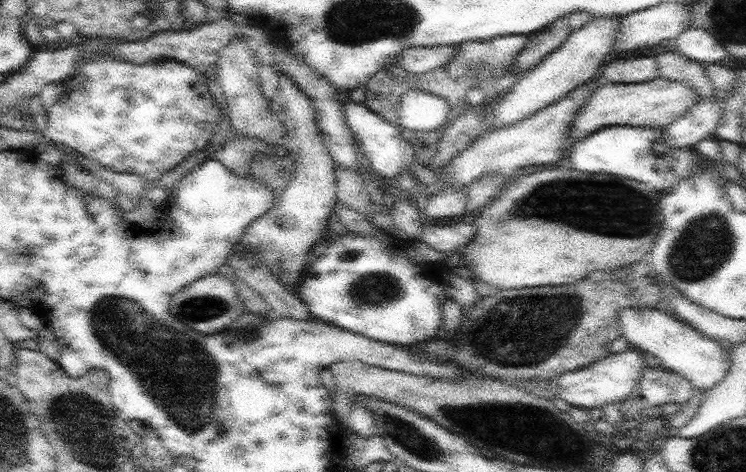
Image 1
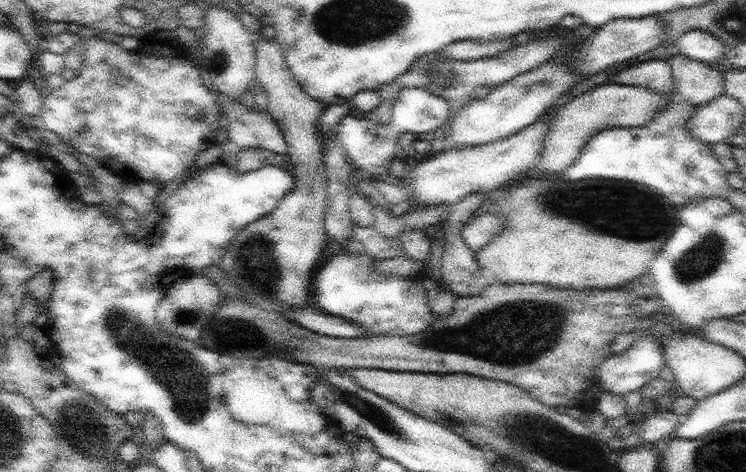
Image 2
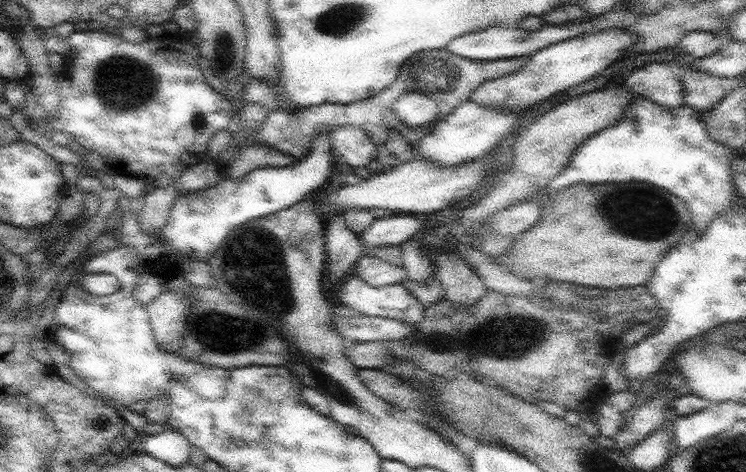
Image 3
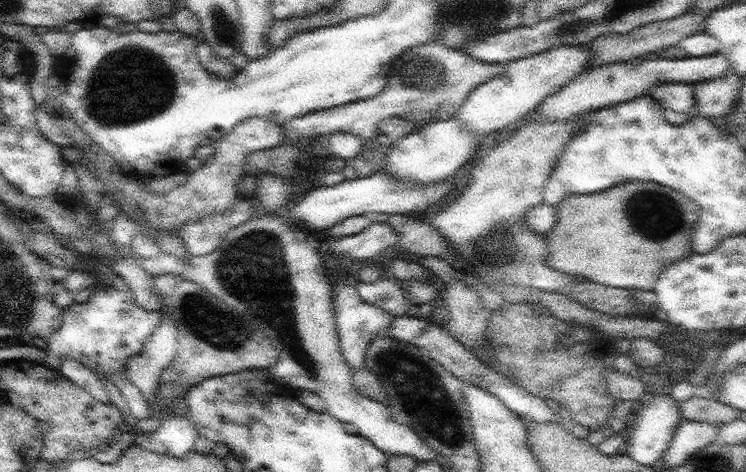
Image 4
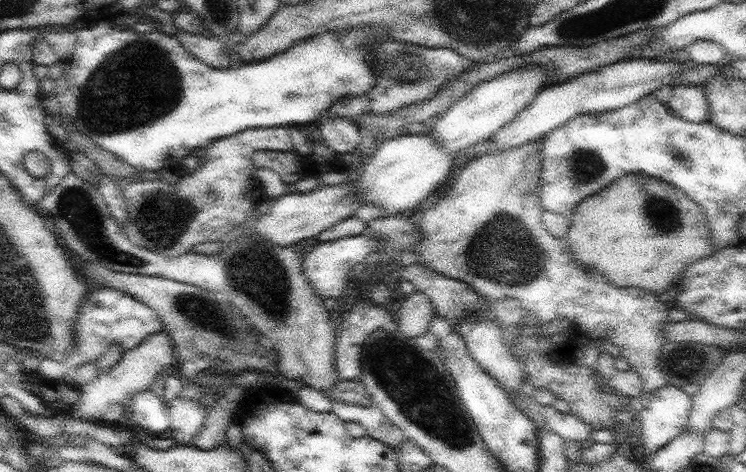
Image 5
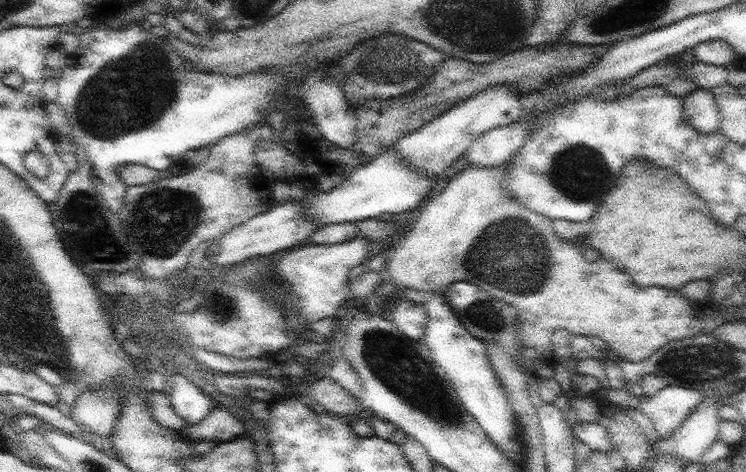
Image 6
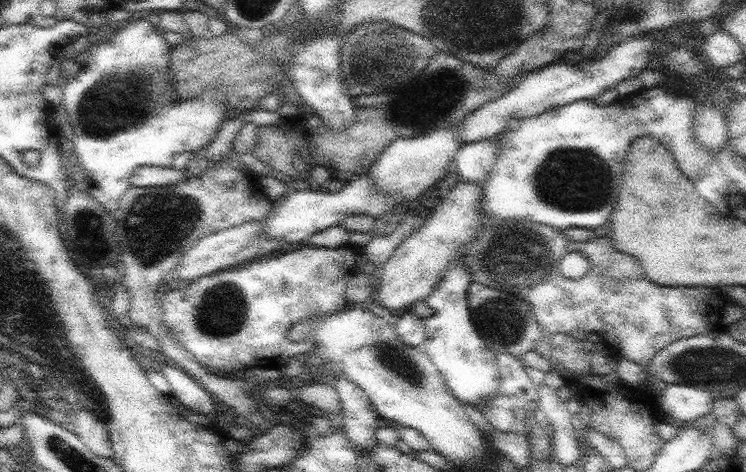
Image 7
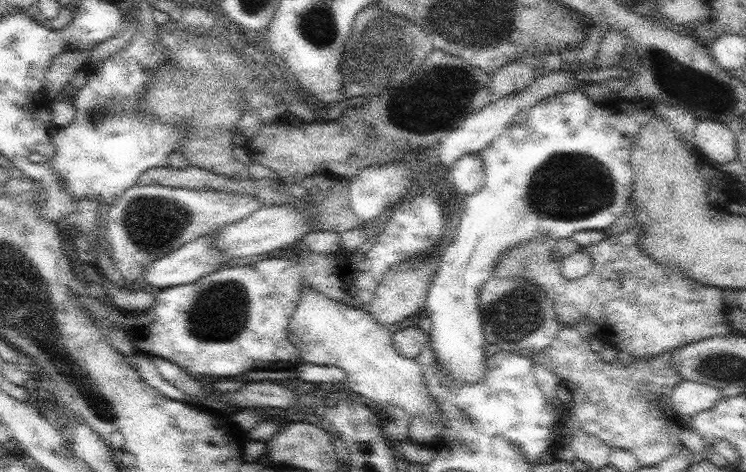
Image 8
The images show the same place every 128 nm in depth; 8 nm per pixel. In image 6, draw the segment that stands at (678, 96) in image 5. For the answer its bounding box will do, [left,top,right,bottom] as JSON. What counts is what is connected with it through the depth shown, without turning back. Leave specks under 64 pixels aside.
[684,87,722,134]

